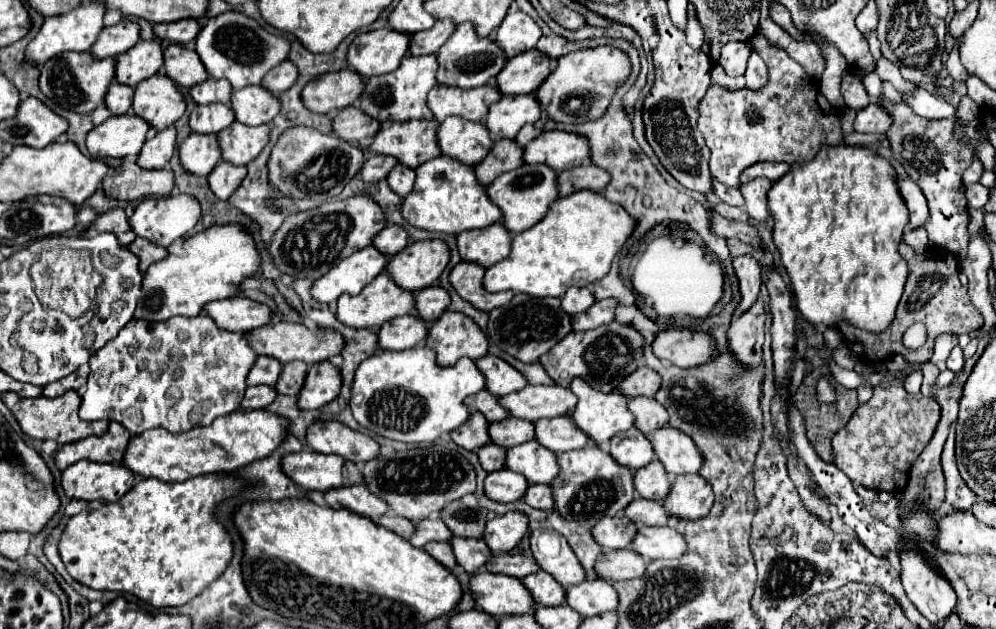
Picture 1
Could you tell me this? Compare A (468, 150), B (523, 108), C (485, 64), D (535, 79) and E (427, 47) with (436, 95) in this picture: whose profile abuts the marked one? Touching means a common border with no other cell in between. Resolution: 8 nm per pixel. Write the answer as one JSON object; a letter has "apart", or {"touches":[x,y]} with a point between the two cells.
{"A":{"touches":[461,117]},"B":{"touches":[488,108]},"C":{"touches":[463,87]},"D":{"touches":[497,89]},"E":"apart"}

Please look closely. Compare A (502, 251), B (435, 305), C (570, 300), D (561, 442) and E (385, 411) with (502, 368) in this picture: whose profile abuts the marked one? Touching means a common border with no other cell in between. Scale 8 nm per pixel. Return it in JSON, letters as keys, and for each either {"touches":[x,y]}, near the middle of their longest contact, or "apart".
{"A":"apart","B":"apart","C":"apart","D":"apart","E":{"touches":[480,373]}}

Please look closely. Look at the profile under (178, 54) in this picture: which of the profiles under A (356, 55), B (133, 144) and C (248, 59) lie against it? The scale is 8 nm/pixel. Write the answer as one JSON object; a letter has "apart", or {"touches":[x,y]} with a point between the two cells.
{"A":"apart","B":"apart","C":{"touches":[201,61]}}

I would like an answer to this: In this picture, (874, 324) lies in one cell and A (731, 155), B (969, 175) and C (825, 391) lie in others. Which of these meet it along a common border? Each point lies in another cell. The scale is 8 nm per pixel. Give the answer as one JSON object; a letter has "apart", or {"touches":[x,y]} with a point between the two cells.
{"A":{"touches":[816,154]},"B":"apart","C":"apart"}

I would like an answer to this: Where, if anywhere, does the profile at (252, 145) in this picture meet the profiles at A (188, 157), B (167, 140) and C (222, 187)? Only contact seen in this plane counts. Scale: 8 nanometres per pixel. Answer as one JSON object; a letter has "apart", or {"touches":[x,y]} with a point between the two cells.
{"A":{"touches":[218,147]},"B":"apart","C":{"touches":[232,164]}}

